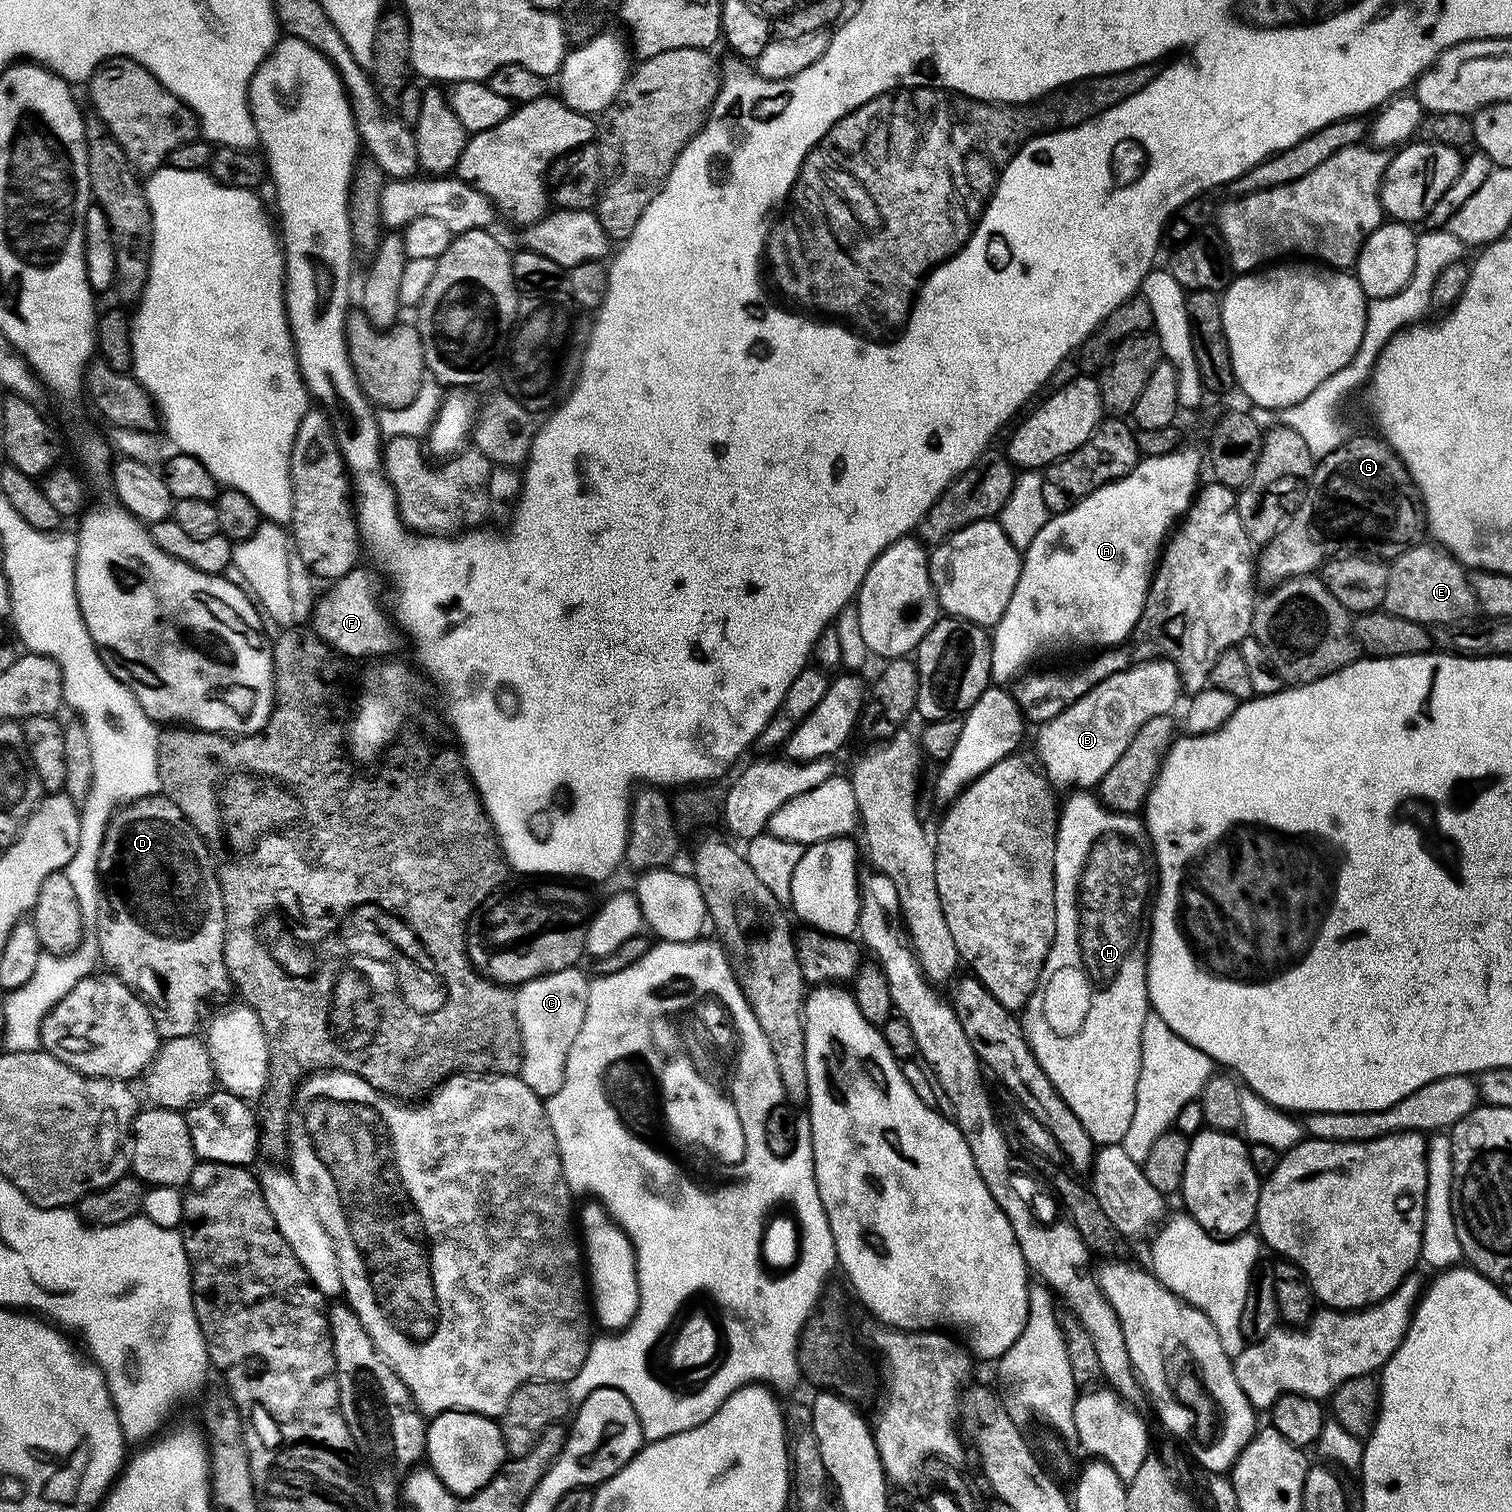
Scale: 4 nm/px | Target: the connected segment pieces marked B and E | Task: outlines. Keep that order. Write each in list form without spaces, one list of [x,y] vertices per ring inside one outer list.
[[[1153,658],[1143,662],[1133,663],[1132,667],[1106,678],[1098,686],[1094,686],[1083,696],[1078,698],[1062,714],[1058,714],[1054,719],[1048,720],[1039,725],[1036,731],[1036,756],[1039,767],[1045,776],[1048,777],[1049,784],[1053,789],[1068,788],[1067,790],[1092,790],[1100,783],[1100,779],[1122,758],[1126,746],[1138,734],[1138,730],[1150,718],[1169,715],[1176,704],[1176,699],[1182,696],[1182,685],[1180,675],[1175,666],[1163,658]]]
[[[1432,542],[1414,544],[1388,564],[1382,608],[1398,618],[1425,626],[1456,626],[1465,619],[1464,612],[1477,611],[1464,565]]]

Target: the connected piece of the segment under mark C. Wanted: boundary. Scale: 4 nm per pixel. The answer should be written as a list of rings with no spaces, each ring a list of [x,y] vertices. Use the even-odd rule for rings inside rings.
[[[579,967],[567,968],[561,972],[551,972],[545,976],[539,976],[536,980],[528,980],[525,984],[515,989],[516,997],[516,1022],[520,1031],[522,1054],[520,1055],[521,1080],[534,1090],[541,1098],[552,1096],[560,1089],[566,1074],[566,1058],[574,1046],[574,1038],[578,1038],[578,1030],[582,1030],[582,1022],[586,1018],[586,1002],[590,987],[589,977],[580,973]]]

